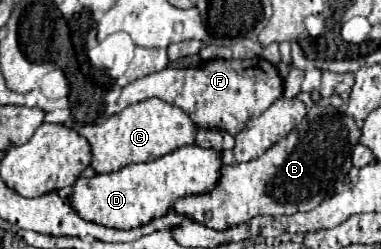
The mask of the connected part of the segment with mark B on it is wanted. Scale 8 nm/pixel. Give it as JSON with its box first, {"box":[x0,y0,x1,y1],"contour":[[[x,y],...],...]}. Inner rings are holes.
{"box":[174,104,360,230],"contour":[[[314,104],[294,132],[252,162],[222,166],[220,182],[212,192],[178,200],[174,212],[186,214],[212,230],[232,228],[254,216],[308,212],[330,198],[336,190],[336,182],[348,176],[352,168],[352,150],[358,144],[360,134],[356,122],[344,112],[332,106],[320,108]]]}

